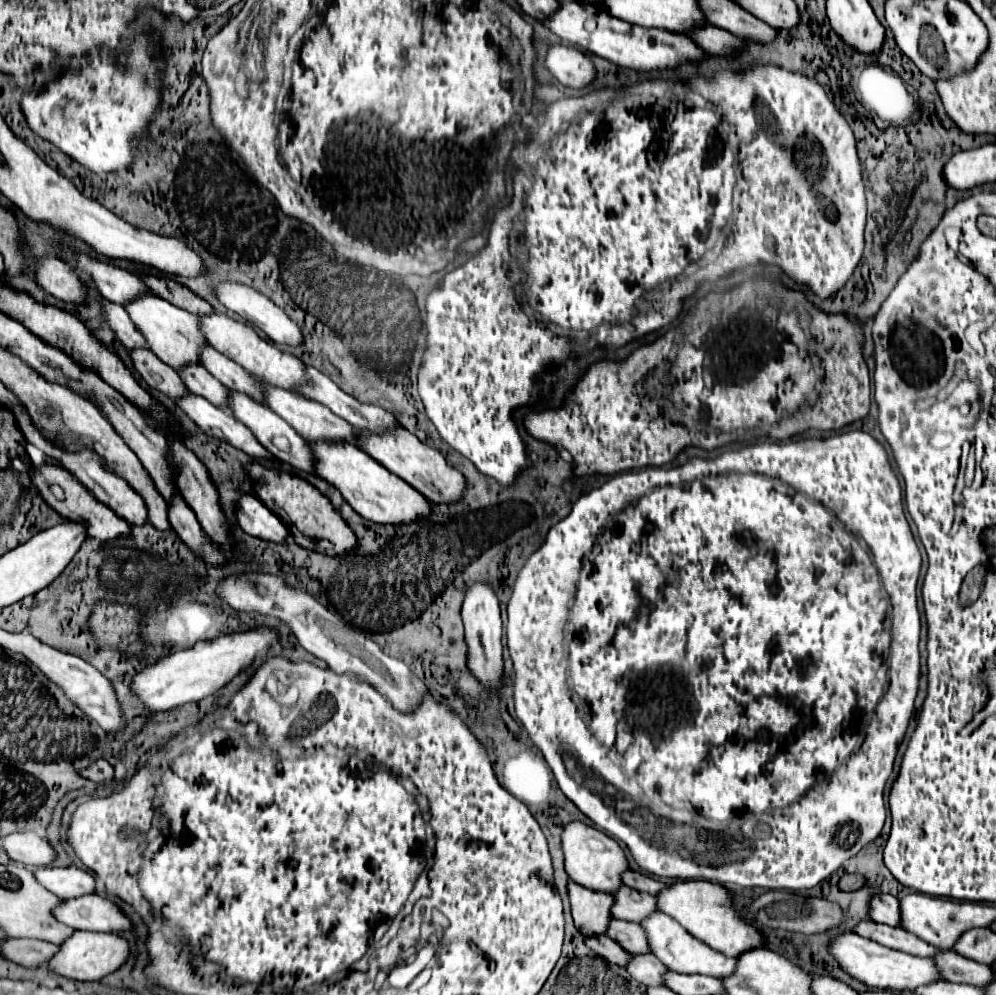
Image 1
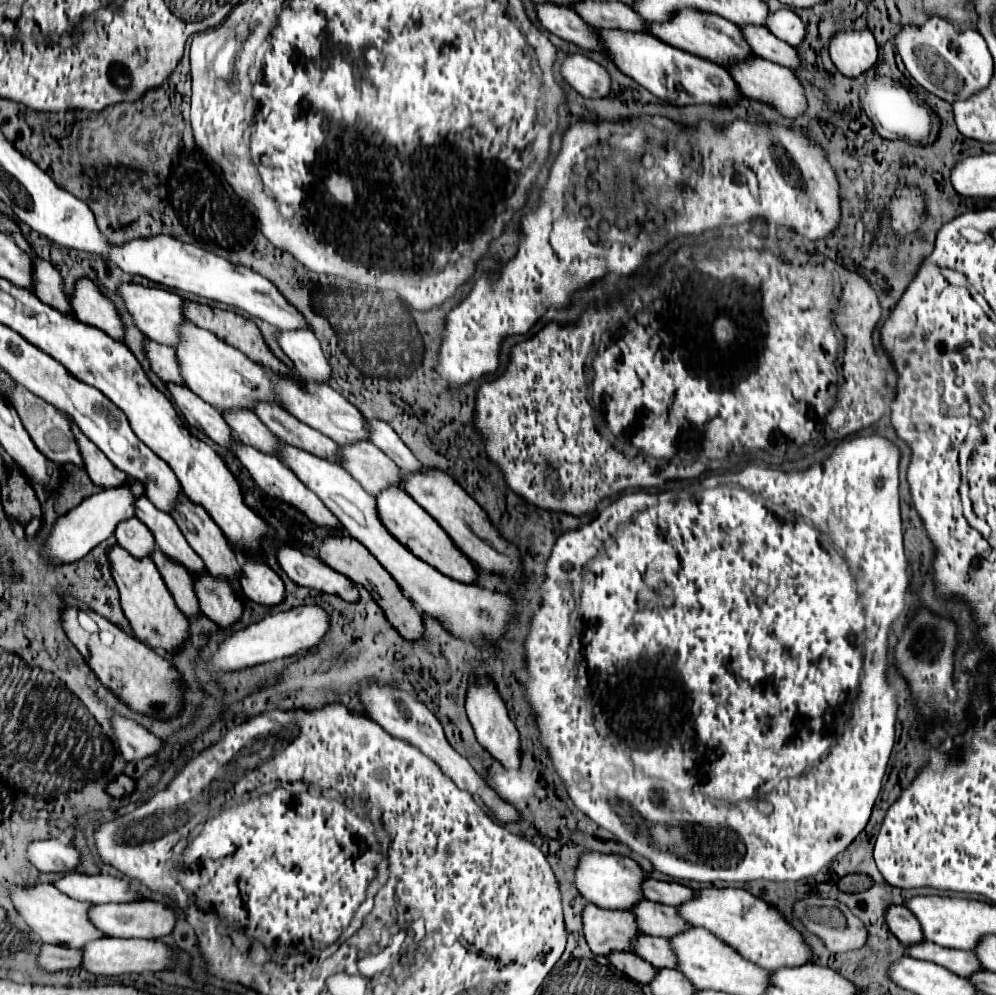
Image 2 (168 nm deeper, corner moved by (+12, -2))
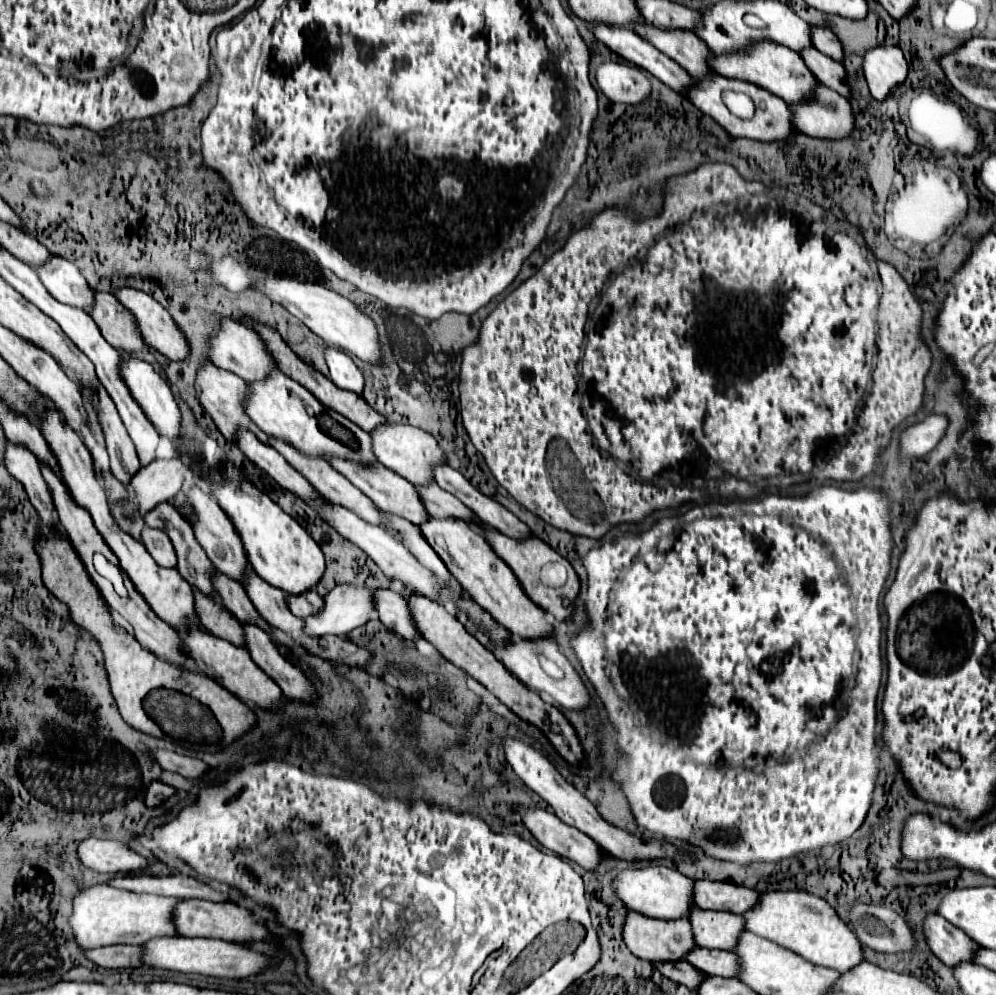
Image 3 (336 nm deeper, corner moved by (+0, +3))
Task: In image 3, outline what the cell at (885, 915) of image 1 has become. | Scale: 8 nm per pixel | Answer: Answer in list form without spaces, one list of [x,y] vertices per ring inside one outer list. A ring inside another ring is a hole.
[[[933,912],[925,916],[923,932],[931,952],[947,966],[969,960],[973,948],[979,948],[979,944],[973,944],[973,940],[969,940],[959,928],[953,928],[953,924],[949,924],[943,916]]]

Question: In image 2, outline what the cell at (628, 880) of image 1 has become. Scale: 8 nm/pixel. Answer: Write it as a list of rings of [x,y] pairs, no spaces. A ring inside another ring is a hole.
[[[647,879],[643,885],[643,893],[645,893],[645,899],[649,899],[649,901],[677,907],[677,905],[681,905],[681,901],[687,901],[689,897],[693,897],[695,891],[677,881]]]

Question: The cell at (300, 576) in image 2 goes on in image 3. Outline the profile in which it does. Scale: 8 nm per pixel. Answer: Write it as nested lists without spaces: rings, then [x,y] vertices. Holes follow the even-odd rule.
[[[379,588],[379,590],[373,590],[373,598],[375,598],[375,610],[379,614],[379,620],[387,628],[397,632],[405,640],[415,640],[419,636],[419,632],[413,626],[413,620],[409,616],[407,602],[401,598],[399,592]]]

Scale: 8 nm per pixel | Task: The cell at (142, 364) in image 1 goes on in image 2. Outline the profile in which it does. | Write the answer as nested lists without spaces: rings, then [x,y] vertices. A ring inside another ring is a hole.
[[[167,383],[167,387],[169,387],[177,407],[189,421],[189,425],[199,429],[207,437],[211,437],[217,445],[227,447],[225,441],[229,441],[229,433],[233,433],[233,431],[229,429],[229,425],[225,425],[225,419],[221,417],[221,413],[215,407],[211,407],[209,403],[201,401],[201,397],[197,397],[191,389],[185,389],[185,387],[173,385],[173,383]]]

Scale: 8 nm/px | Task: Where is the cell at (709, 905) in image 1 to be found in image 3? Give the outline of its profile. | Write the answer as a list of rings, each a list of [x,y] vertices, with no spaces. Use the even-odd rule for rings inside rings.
[[[777,890],[759,894],[757,904],[751,910],[743,912],[741,916],[745,920],[745,930],[795,952],[797,956],[809,960],[811,964],[845,972],[845,968],[851,968],[853,964],[863,960],[861,944],[849,930],[849,926],[839,920],[835,910],[825,900],[811,896],[807,892]]]

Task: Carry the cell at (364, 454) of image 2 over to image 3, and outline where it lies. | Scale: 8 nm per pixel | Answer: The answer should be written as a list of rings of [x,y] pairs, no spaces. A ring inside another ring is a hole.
[[[419,484],[415,486],[425,510],[433,516],[449,516],[449,518],[461,518],[467,522],[471,512],[449,492],[439,488],[439,484]]]

